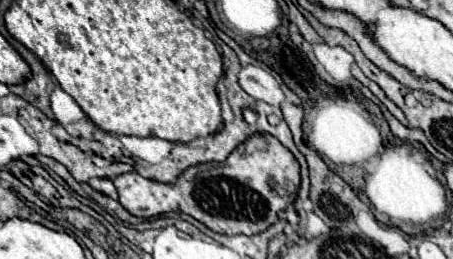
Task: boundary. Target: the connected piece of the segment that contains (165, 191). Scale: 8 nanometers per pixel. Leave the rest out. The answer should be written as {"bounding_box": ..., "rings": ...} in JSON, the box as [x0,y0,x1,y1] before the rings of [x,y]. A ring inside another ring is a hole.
{"bounding_box":[114,133,300,235],"rings":[[[254,133],[238,145],[222,163],[204,163],[186,169],[176,183],[166,185],[138,173],[124,173],[114,179],[120,205],[136,217],[156,217],[180,211],[224,235],[256,235],[278,221],[278,213],[290,207],[300,187],[300,165],[294,155],[272,135]]]}

